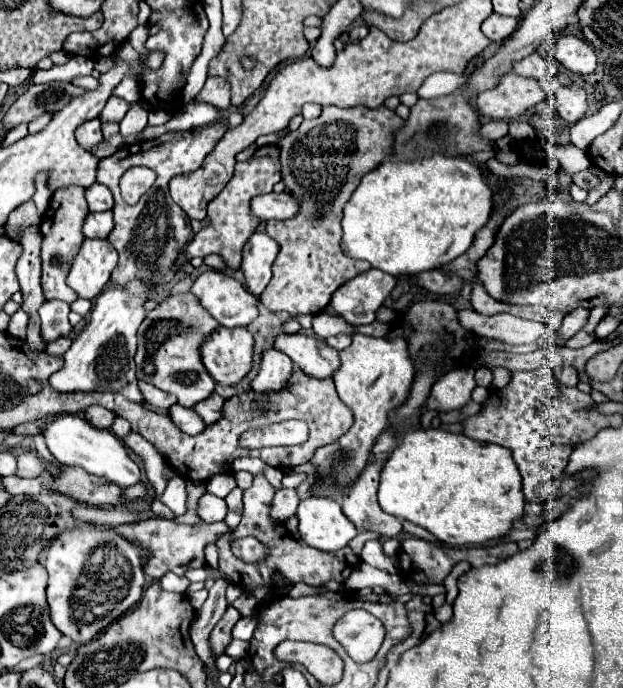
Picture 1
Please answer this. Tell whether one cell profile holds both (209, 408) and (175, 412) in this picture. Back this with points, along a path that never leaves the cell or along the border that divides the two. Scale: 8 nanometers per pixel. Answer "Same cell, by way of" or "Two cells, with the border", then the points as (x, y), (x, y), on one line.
Two cells, with the border (193, 408), (193, 410), (204, 420), (204, 423), (206, 423), (207, 426)

